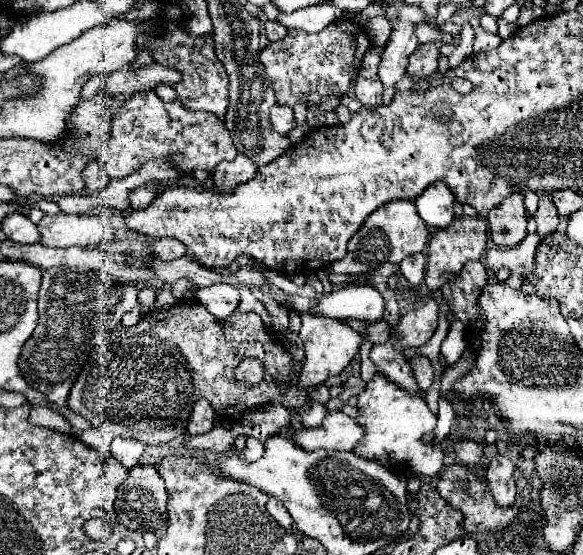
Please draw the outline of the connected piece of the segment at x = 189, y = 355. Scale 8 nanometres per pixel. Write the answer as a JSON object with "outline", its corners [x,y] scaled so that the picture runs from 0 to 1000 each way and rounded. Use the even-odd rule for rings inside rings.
{"outline":[[[302,546],[292,557],[250,564],[226,589],[223,625],[185,625],[185,607],[165,622],[130,683],[117,733],[148,751],[161,769],[185,759],[185,773],[202,787],[233,791],[247,802],[274,802],[316,784],[326,737],[343,715],[357,719],[364,737],[391,755],[467,723],[518,733],[528,715],[525,701],[511,705],[515,668],[518,661],[504,658],[491,640],[477,604],[456,600],[437,562],[403,560],[374,578],[343,546]],[[425,643],[453,658],[453,686],[439,697],[415,697],[401,679],[412,650]],[[470,679],[504,683],[491,712],[480,712],[467,686]]]}

